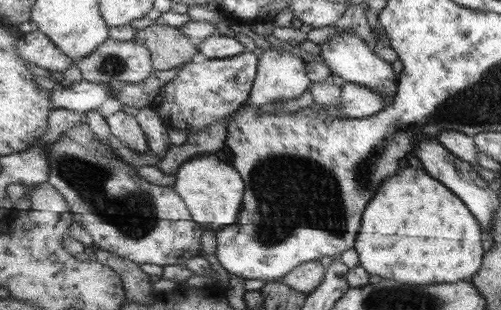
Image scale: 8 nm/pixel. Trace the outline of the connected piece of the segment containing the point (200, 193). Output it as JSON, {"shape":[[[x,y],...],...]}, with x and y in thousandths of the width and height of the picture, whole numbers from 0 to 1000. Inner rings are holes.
{"shape":[[[405,497],[365,523],[353,552],[353,590],[345,603],[353,610],[353,626],[369,648],[377,681],[383,687],[383,703],[401,716],[405,739],[429,748],[449,739],[451,726],[473,719],[481,674],[485,674],[493,610],[487,574],[461,529],[459,516],[441,513],[435,497]]]}

